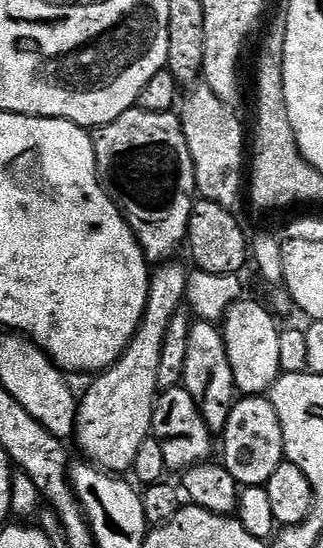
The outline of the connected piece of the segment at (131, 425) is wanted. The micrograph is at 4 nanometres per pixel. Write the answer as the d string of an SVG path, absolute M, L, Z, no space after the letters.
M162 263L152 270L149 278L149 298L145 308L145 317L133 336L133 341L125 348L125 354L117 362L104 370L96 378L97 381L85 393L85 398L80 398L77 406L77 423L75 440L77 445L86 453L88 460L96 465L98 469L104 469L106 473L114 475L125 475L130 472L135 463L135 455L139 455L139 447L153 432L153 406L157 403L159 396L159 367L165 340L169 329L173 325L173 318L182 312L186 304L186 293L190 270L174 263Z

